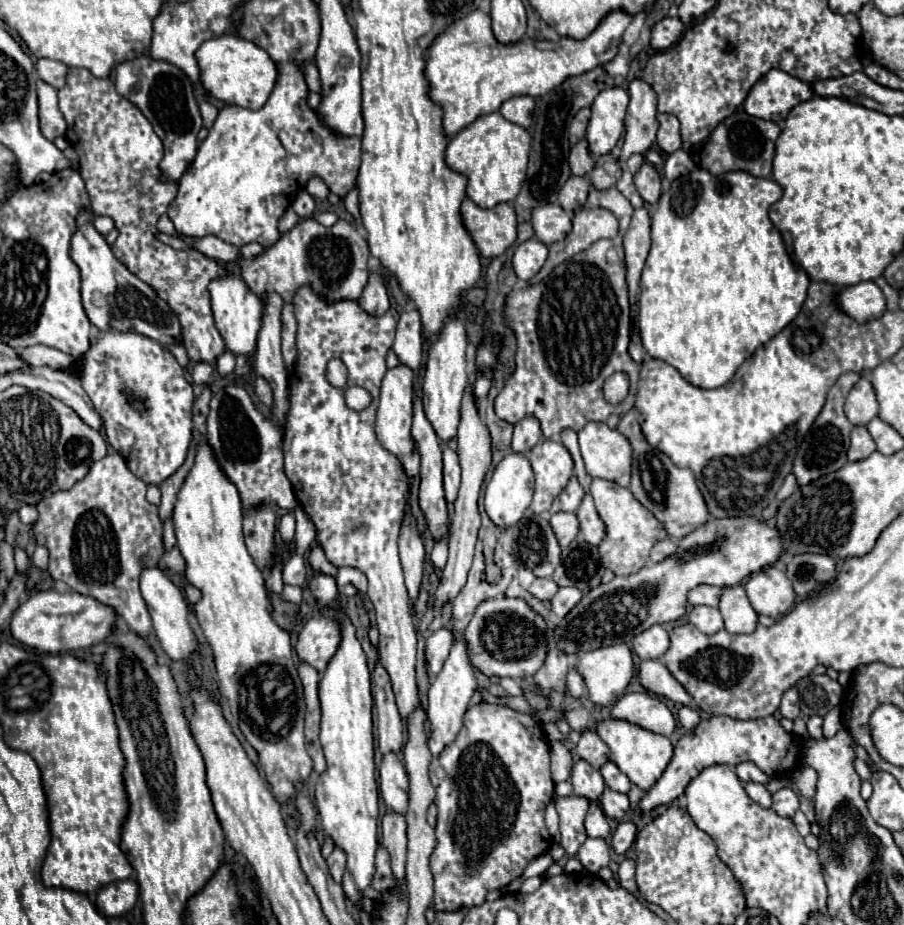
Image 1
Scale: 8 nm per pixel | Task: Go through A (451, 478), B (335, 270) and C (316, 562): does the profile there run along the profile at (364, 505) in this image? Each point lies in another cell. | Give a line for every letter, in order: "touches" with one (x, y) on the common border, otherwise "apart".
A: apart
B: touches (296, 317)
C: touches (326, 556)

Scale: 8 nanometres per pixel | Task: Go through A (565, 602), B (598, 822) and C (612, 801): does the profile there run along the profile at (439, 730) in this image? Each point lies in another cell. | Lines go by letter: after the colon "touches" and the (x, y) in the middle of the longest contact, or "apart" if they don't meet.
A: apart
B: apart
C: apart

